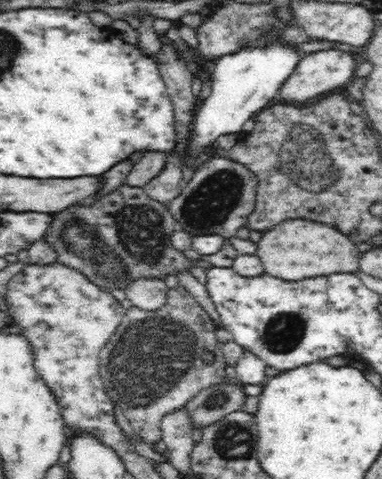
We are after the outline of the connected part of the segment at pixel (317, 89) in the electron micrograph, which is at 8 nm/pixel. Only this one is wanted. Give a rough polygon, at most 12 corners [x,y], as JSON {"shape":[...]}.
{"shape":[[356,54],[302,55],[277,97],[306,103],[346,85]]}

